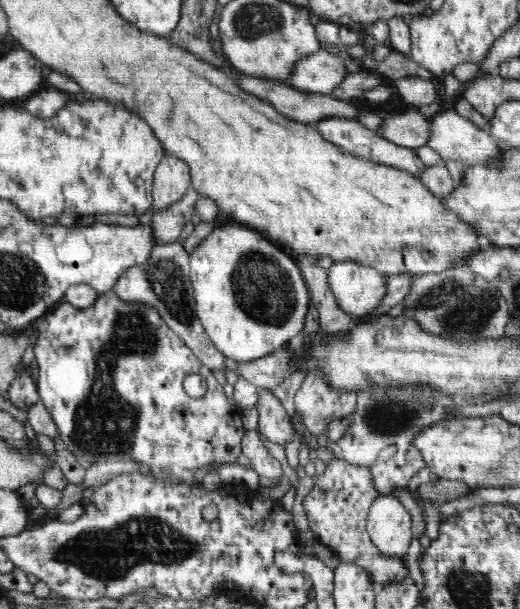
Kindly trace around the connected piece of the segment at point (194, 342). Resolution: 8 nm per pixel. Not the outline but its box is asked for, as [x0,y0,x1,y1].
[113,241,231,370]

